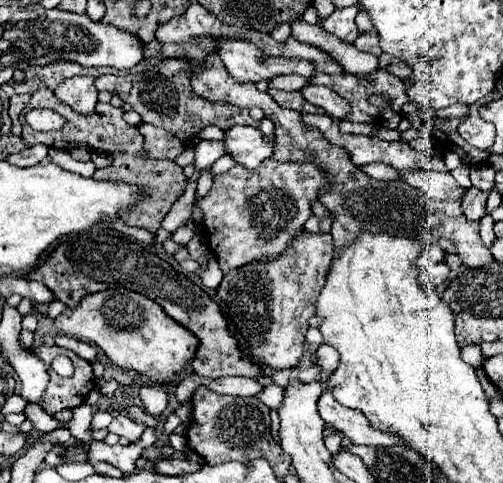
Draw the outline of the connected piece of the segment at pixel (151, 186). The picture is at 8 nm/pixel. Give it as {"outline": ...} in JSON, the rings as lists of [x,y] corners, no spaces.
{"outline":[[[49,88],[37,90],[31,96],[31,102],[27,104],[27,112],[31,108],[49,108],[49,110],[61,114],[63,118],[67,118],[67,124],[65,124],[65,128],[59,130],[59,136],[29,136],[31,130],[25,124],[23,134],[21,134],[23,142],[29,146],[41,142],[41,144],[47,144],[51,148],[61,148],[61,150],[73,150],[75,146],[81,146],[81,148],[89,148],[93,152],[105,152],[105,154],[113,156],[113,166],[115,166],[117,176],[129,184],[141,186],[141,190],[147,192],[147,198],[141,204],[137,204],[129,214],[123,214],[123,222],[127,226],[139,226],[139,228],[151,230],[155,234],[161,218],[169,212],[171,204],[183,194],[183,190],[187,186],[183,168],[177,166],[173,160],[157,160],[157,158],[147,156],[145,146],[143,146],[143,136],[135,126],[129,126],[123,120],[123,108],[115,108],[111,104],[97,102],[95,112],[91,116],[79,116],[79,112],[75,112],[73,108],[67,108],[67,104],[57,100]]]}

